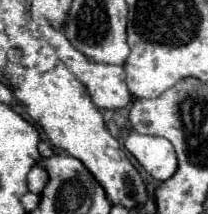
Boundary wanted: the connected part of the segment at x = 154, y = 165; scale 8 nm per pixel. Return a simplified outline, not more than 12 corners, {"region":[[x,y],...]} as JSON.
{"region":[[131,133],[127,151],[155,179],[177,171],[173,145],[157,135]]}

